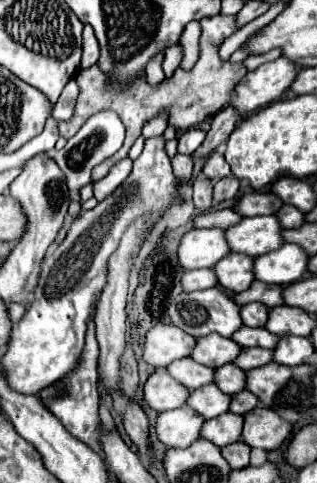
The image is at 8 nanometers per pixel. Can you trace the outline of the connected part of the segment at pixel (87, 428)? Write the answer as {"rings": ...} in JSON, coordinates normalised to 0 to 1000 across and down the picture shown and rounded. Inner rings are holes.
{"rings":[[[287,667],[287,683],[274,683],[274,700],[268,700],[268,729],[262,729],[262,758],[249,758],[249,766],[237,766],[237,774],[224,774],[224,783],[199,783],[199,791],[174,791],[174,799],[155,799],[148,807],[129,807],[123,820],[142,832],[142,841],[199,874],[199,882],[237,903],[256,907],[262,915],[281,915],[281,923],[325,944],[325,936],[312,936],[312,903],[306,903],[306,886],[312,886],[312,807],[306,807],[306,791],[312,791],[312,770],[306,770],[306,704],[300,704],[300,671]]]}

